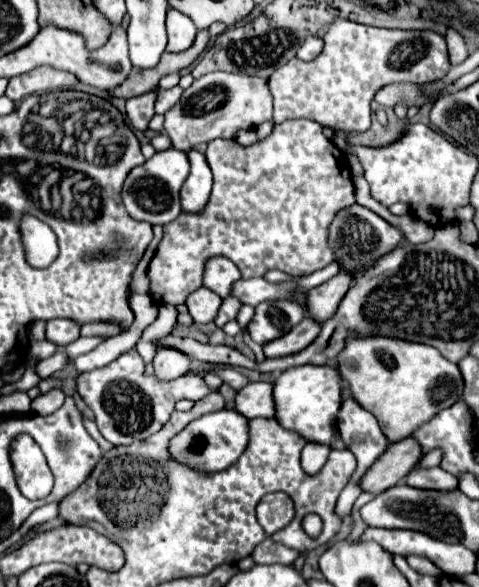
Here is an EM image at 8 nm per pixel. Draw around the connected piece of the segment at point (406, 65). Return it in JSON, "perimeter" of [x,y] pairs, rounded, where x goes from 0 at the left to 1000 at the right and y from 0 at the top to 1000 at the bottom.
{"perimeter":[[[704,31],[678,58],[674,89],[649,106],[624,106],[624,99],[603,102],[595,112],[570,123],[562,133],[562,150],[574,167],[570,208],[587,211],[612,201],[645,201],[691,221],[741,221],[762,225],[775,215],[775,174],[783,157],[816,140],[912,140],[937,123],[937,95],[929,65],[912,55],[854,55],[854,51],[808,51],[745,41],[733,34]]]}

